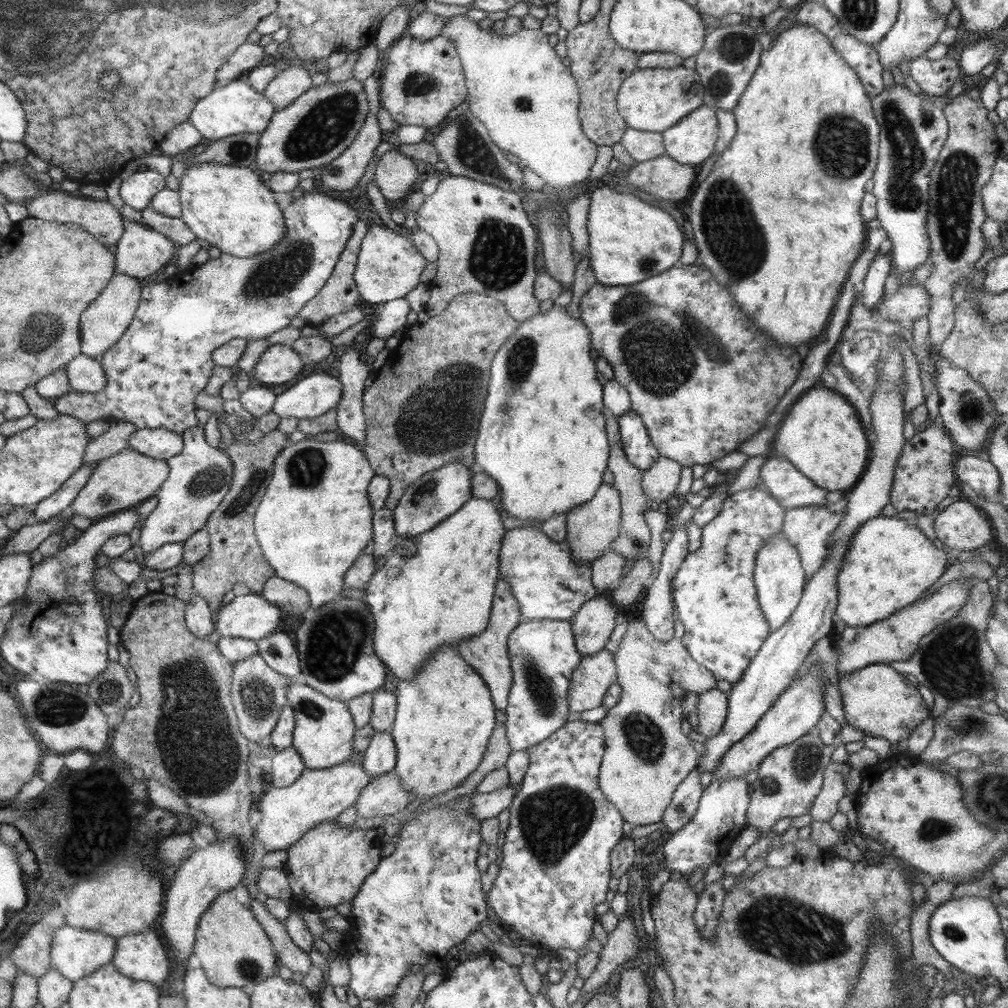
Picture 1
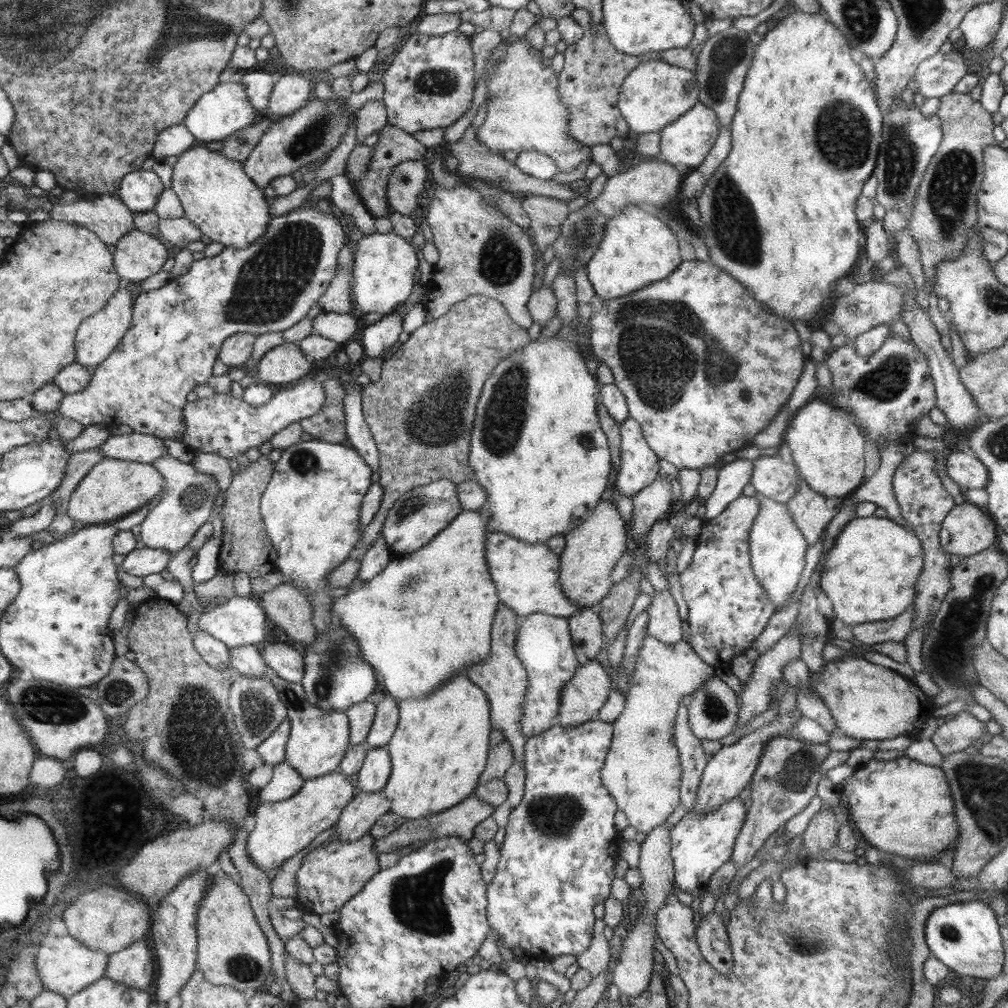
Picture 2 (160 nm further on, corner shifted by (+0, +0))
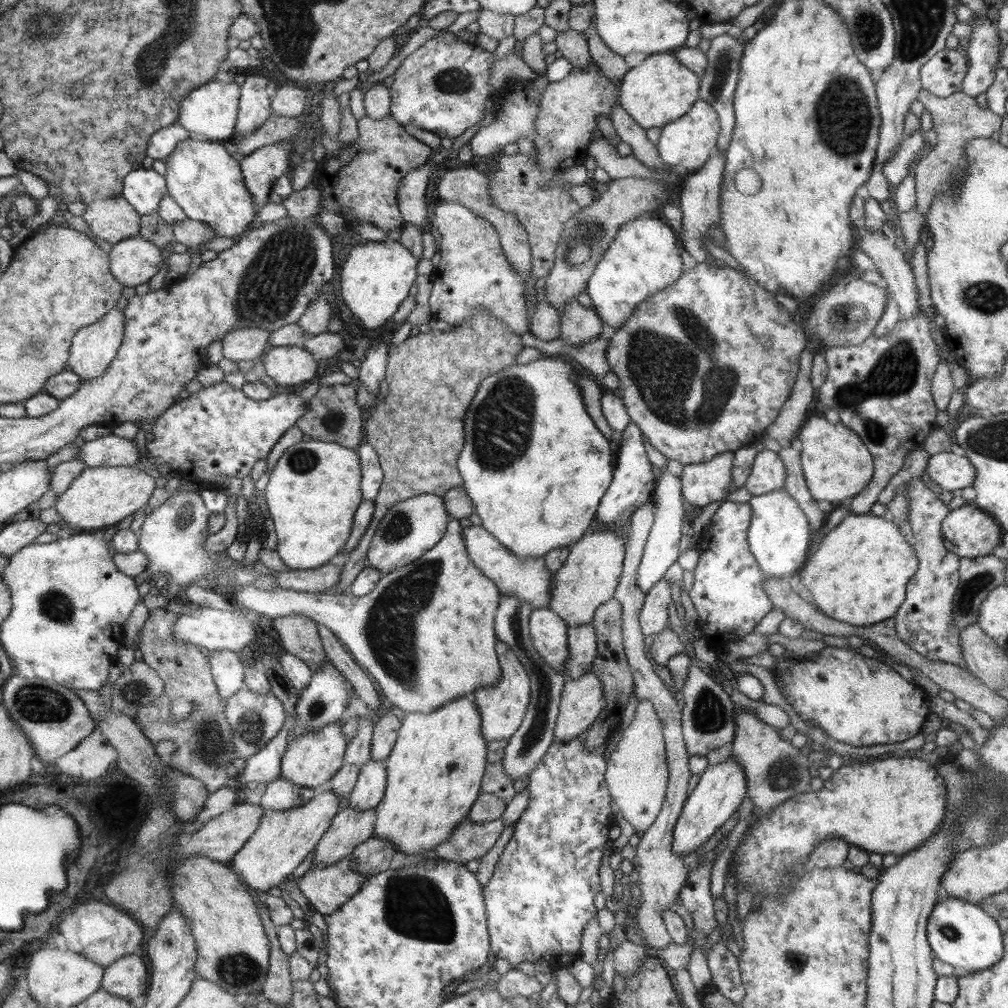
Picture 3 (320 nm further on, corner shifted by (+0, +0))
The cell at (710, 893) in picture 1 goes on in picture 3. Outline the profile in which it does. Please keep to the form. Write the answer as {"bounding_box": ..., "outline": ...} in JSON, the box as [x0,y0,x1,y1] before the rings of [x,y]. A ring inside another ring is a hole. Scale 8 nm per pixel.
{"bounding_box":[707,941,745,1004],"outline":[[[722,941],[712,945],[707,954],[707,965],[711,972],[711,987],[717,989],[726,998],[740,1004],[745,997],[745,988],[741,981],[739,960]]]}

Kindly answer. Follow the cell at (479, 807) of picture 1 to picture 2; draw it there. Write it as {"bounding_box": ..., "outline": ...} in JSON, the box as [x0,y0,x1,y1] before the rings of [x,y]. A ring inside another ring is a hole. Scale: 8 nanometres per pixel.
{"bounding_box":[373,794,496,855],"outline":[[[471,794],[471,796],[463,800],[460,804],[457,804],[448,810],[443,810],[438,814],[432,814],[431,816],[425,816],[424,818],[408,820],[389,835],[378,837],[373,844],[373,851],[378,855],[382,854],[382,852],[396,853],[399,849],[404,848],[404,846],[408,846],[411,842],[415,842],[415,840],[427,841],[433,837],[442,837],[446,834],[450,836],[464,837],[469,840],[473,836],[474,827],[485,818],[491,817],[495,809],[496,806],[493,804],[488,804]]]}

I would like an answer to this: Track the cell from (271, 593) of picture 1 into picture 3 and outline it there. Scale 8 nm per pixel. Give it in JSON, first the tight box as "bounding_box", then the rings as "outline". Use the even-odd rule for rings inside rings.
{"bounding_box":[272,614,328,670],"outline":[[[290,614],[272,619],[287,654],[302,660],[310,670],[328,660],[324,653],[317,623],[306,616]]]}

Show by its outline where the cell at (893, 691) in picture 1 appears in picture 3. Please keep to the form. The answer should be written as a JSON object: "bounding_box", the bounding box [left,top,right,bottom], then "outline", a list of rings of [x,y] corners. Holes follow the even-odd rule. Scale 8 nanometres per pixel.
{"bounding_box":[777,646,930,746],"outline":[[[827,646],[820,650],[818,660],[813,662],[809,657],[798,661],[789,671],[777,670],[779,678],[785,686],[785,698],[798,713],[802,721],[812,721],[818,725],[828,737],[852,746],[872,746],[873,744],[892,744],[904,742],[908,738],[921,733],[926,722],[930,696],[920,686],[904,679],[894,668],[872,658],[858,654],[850,649]]]}

